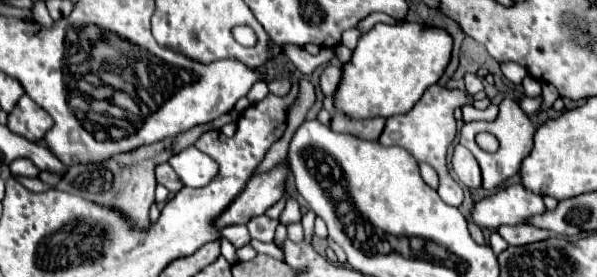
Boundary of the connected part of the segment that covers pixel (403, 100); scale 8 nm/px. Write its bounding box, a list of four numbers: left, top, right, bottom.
[335,21,453,119]

